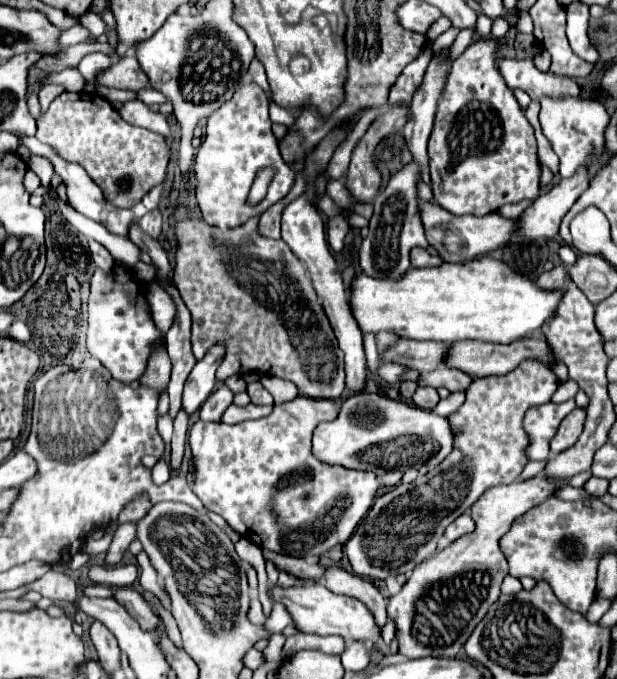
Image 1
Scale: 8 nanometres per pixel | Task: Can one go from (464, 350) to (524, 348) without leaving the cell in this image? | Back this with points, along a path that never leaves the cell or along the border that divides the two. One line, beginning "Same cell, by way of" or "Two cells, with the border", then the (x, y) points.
Same cell, by way of (513, 361)

